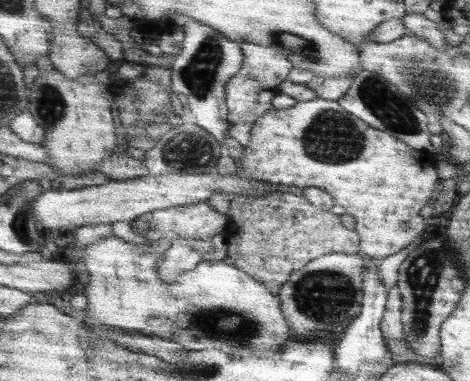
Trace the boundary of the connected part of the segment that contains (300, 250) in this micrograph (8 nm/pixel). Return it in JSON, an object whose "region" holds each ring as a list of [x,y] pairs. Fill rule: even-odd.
{"region":[[[270,193],[264,197],[240,197],[230,201],[228,257],[234,259],[234,267],[250,277],[266,283],[276,295],[292,279],[292,275],[322,255],[362,255],[362,239],[356,229],[344,225],[340,215],[322,211],[308,203],[304,195],[294,193]]]}

